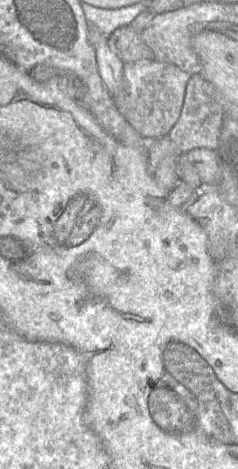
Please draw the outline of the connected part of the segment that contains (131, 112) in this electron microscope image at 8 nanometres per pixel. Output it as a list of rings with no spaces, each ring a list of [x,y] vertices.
[[[154,58],[124,63],[124,92],[114,96],[116,108],[145,139],[167,136],[180,116],[190,77],[177,66]]]

